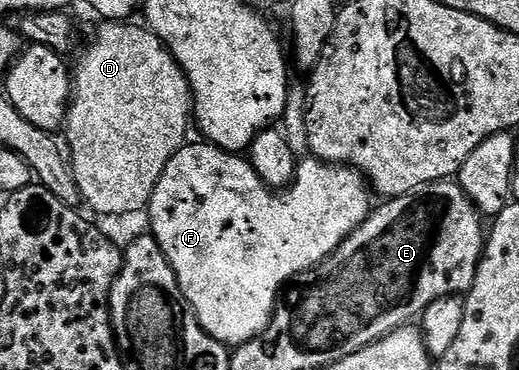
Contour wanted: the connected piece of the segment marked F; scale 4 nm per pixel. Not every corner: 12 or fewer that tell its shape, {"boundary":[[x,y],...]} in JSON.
{"boundary":[[208,141],[171,157],[151,234],[232,349],[369,216],[355,167],[274,193]]}

